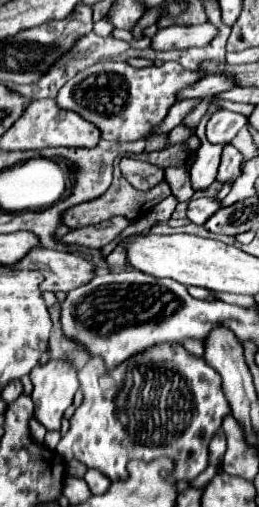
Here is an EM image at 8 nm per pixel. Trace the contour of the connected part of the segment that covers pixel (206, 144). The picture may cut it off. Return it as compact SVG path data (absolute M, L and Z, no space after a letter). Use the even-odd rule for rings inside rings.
M210 105L206 115L201 119L195 134L202 140L202 147L198 149L196 153L196 159L190 167L190 175L192 175L192 187L196 191L204 189L204 187L210 187L216 179L216 171L218 171L218 163L220 163L220 155L222 155L222 149L224 145L214 145L206 139L205 126L210 119L210 115L217 111L215 105Z

